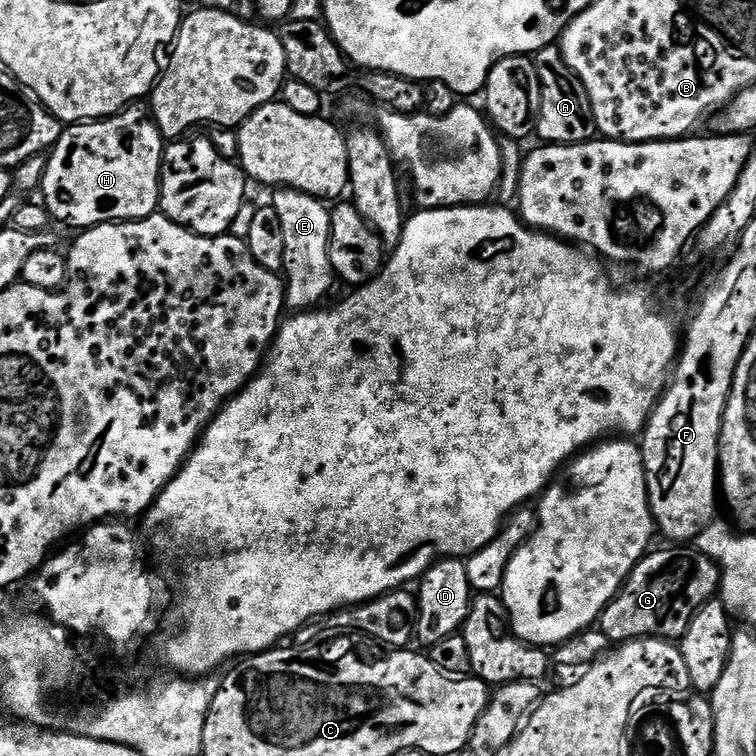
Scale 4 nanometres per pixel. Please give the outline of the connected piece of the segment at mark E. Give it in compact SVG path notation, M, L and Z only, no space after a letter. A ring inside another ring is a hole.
M277 187L270 206L278 210L282 221L282 238L286 242L283 283L286 285L286 304L292 310L312 310L334 285L330 266L330 226L332 214L329 205L315 196L293 188Z

